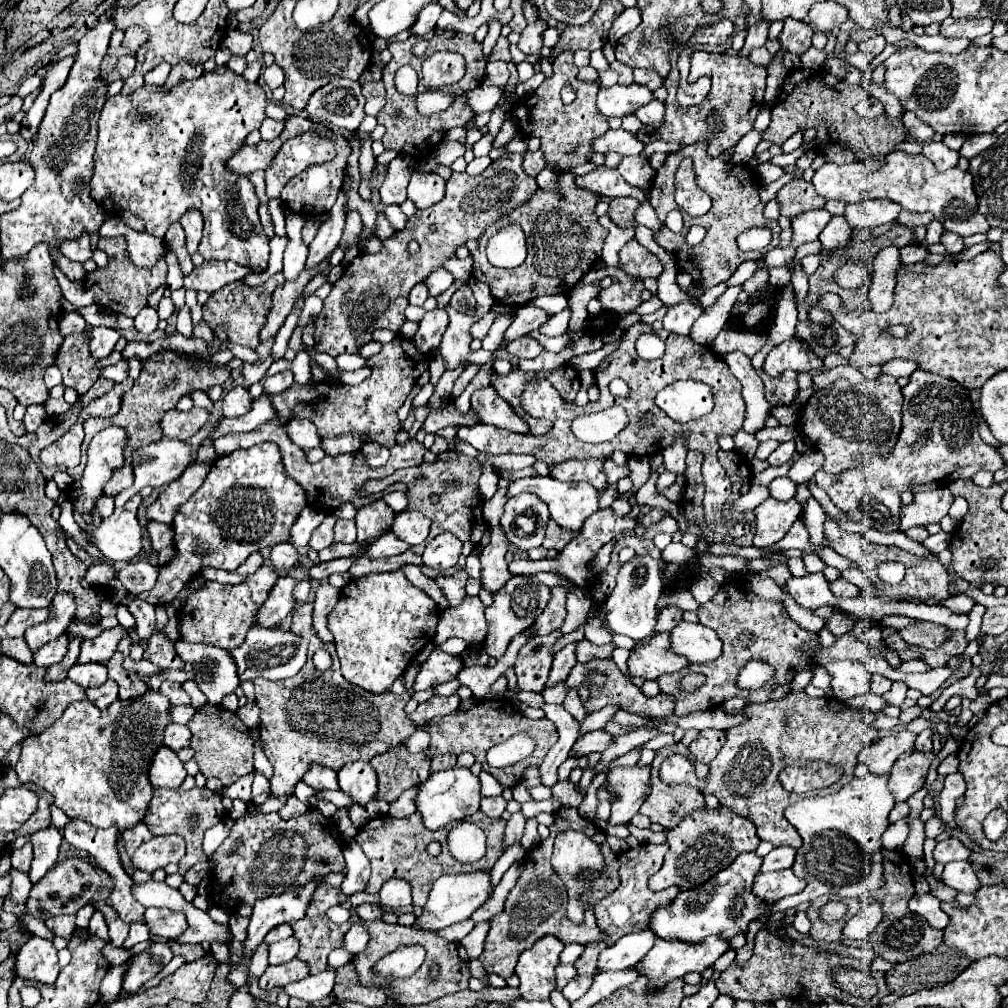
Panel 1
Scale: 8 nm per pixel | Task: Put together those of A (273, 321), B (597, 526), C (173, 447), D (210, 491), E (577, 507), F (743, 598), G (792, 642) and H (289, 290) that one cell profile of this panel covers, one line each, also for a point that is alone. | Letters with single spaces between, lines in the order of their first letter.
A H
B
C
D
E
F G

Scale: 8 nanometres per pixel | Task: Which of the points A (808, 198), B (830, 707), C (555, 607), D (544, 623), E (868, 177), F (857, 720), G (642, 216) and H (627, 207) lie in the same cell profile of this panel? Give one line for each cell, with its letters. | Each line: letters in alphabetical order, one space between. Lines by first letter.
A
B F
C D
E
G
H

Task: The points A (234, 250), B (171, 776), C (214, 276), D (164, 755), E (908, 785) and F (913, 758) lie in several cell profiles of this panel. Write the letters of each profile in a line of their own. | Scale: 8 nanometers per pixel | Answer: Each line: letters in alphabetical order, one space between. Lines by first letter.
A
B D
C
E F

